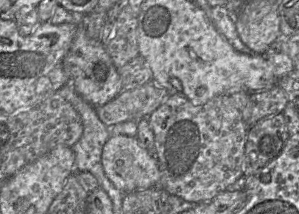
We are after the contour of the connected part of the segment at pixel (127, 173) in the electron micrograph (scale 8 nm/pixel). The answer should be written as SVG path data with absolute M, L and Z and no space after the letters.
M110 136L103 146L101 162L107 178L124 194L160 186L161 171L158 160L139 144L136 137Z

